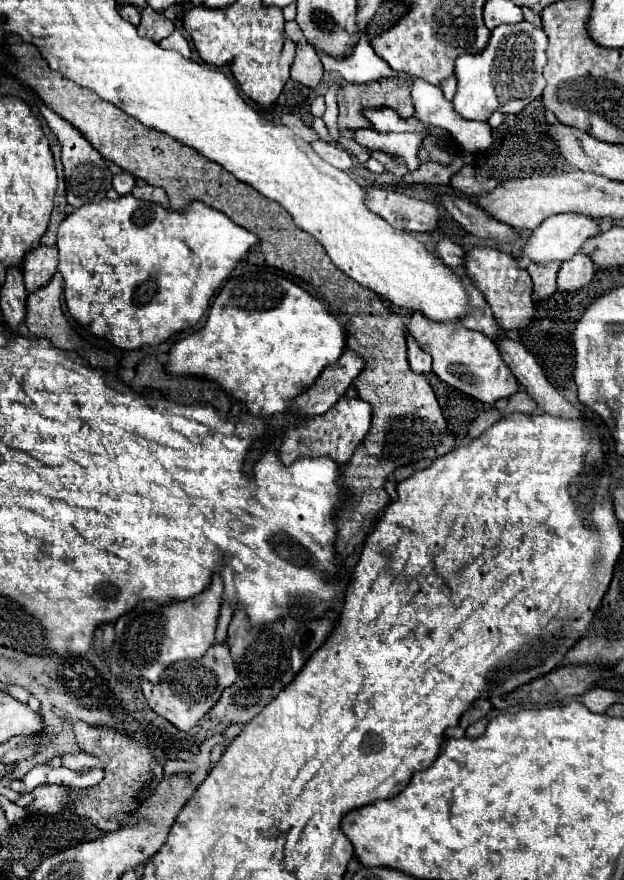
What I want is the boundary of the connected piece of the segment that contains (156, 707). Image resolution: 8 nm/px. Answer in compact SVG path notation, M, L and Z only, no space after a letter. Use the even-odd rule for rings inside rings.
M213 644L207 654L199 660L179 660L171 666L167 666L159 678L157 684L141 678L141 690L147 698L147 704L153 712L169 720L179 730L187 732L191 730L201 718L207 716L211 706L217 704L221 692L231 686L237 678L237 670L233 666L233 660L229 656L229 648L223 644Z

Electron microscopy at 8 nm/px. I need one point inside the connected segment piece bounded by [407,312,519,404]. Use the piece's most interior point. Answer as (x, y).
(466, 359)

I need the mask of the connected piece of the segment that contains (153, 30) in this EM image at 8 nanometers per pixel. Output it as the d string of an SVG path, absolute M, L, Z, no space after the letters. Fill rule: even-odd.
M145 8L141 12L141 24L137 26L137 30L141 36L147 36L155 42L161 42L163 38L167 38L175 30L175 26L163 14L153 12L153 8Z

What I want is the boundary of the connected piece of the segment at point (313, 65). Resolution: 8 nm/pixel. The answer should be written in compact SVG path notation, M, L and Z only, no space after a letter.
M295 20L285 22L285 34L297 46L297 56L291 66L291 78L305 86L317 86L323 76L323 66L317 58L317 52L313 52L313 46L305 40L305 36Z

